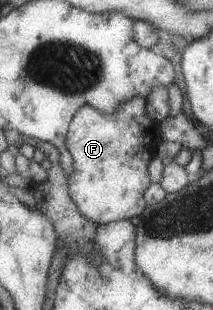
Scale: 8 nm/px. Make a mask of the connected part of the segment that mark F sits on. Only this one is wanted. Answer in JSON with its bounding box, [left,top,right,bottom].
[65,96,162,225]

